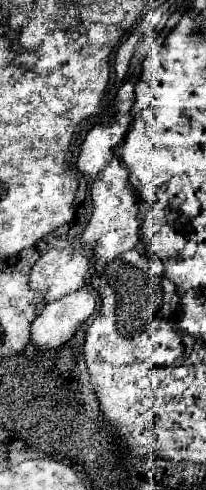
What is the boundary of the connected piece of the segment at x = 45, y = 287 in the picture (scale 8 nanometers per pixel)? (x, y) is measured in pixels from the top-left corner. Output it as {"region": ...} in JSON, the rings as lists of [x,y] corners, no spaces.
{"region":[[[47,250],[31,268],[29,286],[43,294],[43,304],[77,292],[85,284],[85,274],[89,270],[89,260],[83,254],[73,254],[69,250]]]}

